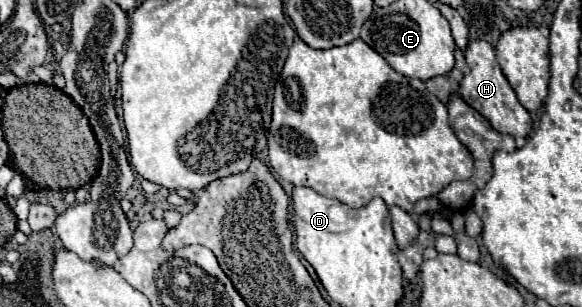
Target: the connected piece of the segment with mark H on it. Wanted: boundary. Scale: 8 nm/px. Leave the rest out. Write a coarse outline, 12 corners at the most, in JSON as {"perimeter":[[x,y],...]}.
{"perimeter":[[470,41],[458,95],[498,133],[526,139],[530,113],[494,47]]}

